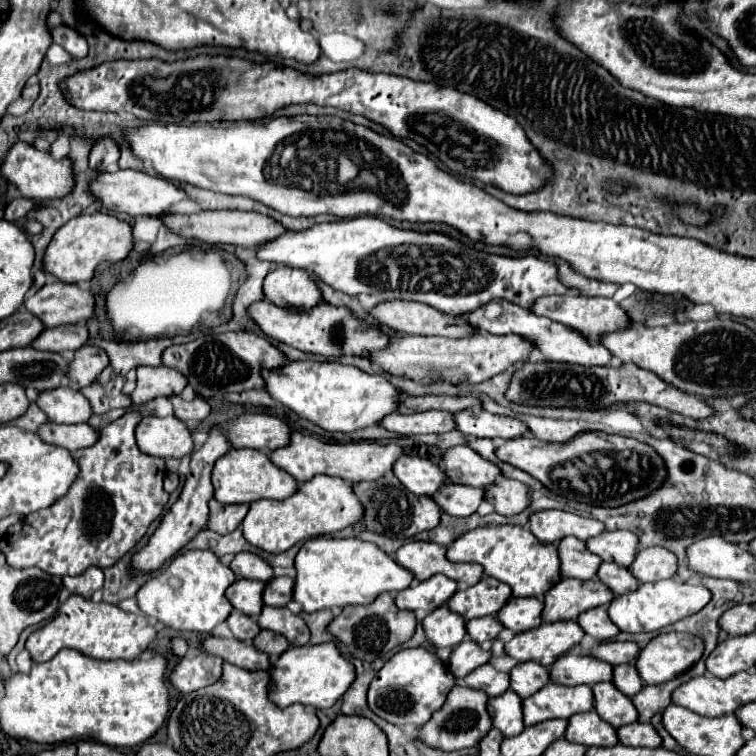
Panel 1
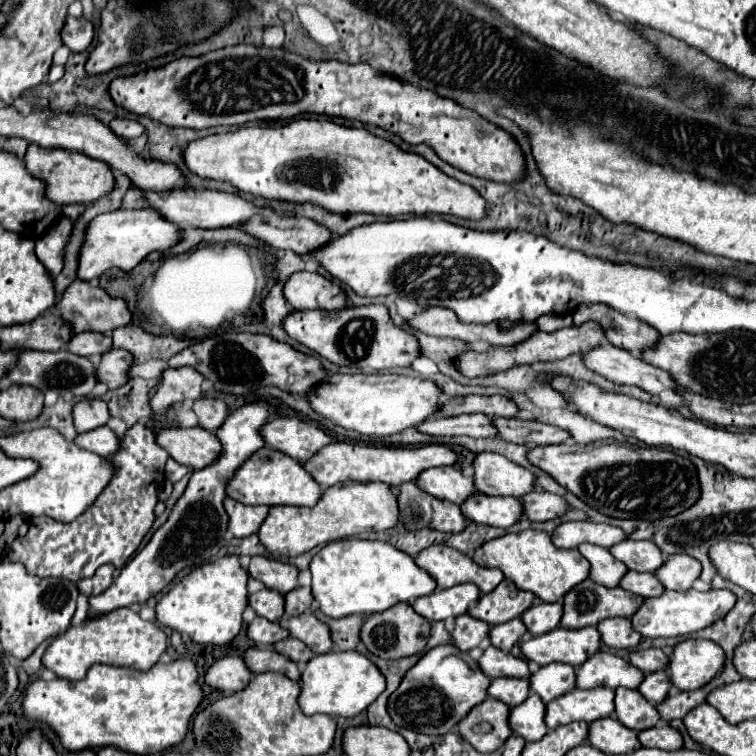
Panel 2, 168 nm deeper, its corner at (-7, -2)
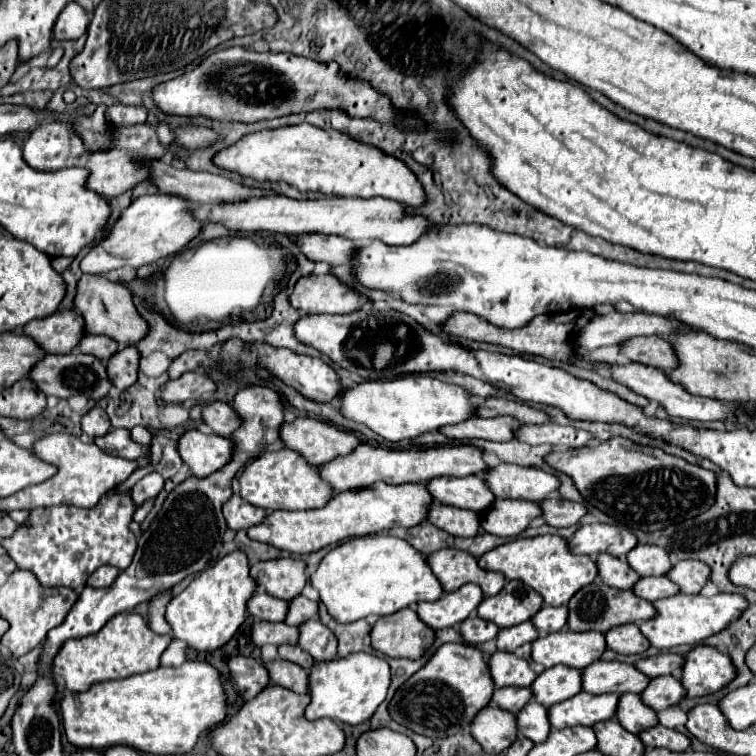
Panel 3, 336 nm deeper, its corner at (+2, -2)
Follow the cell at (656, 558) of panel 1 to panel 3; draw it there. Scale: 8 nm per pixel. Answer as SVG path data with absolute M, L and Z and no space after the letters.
M693 559L691 561L679 561L669 571L669 577L673 579L673 583L677 583L681 587L681 593L697 595L709 583L711 567L701 563L701 561L693 561Z

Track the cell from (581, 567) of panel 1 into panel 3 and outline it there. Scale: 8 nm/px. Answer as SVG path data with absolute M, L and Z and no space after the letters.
M597 555L597 563L599 563L599 577L609 587L633 589L635 583L641 579L641 575L633 571L625 559L613 555Z

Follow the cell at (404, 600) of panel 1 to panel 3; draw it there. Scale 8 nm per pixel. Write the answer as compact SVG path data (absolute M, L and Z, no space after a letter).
M467 583L467 587L461 587L453 593L445 593L441 599L433 603L419 603L417 613L423 619L423 623L427 623L431 629L445 629L465 621L481 601L481 587Z

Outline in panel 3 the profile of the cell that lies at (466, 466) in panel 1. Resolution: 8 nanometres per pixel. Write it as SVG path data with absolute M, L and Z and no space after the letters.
M499 463L497 467L489 469L485 477L497 499L523 499L539 503L555 495L561 485L559 477L553 473L509 463Z

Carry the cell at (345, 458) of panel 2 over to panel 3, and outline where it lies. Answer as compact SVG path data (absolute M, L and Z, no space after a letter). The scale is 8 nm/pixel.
M361 445L353 451L353 455L333 459L333 463L325 463L319 469L335 491L357 491L357 489L371 487L377 481L389 485L401 485L401 483L427 483L443 475L451 475L451 477L483 475L487 473L489 465L483 461L483 451L473 445L445 445L445 447L399 449L399 451Z

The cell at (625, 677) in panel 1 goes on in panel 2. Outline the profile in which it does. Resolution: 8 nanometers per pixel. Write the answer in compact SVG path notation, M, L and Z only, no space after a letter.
M654 671L654 673L646 673L642 683L638 685L638 691L644 695L644 699L652 705L664 701L668 689L670 689L670 679L666 675L666 671Z

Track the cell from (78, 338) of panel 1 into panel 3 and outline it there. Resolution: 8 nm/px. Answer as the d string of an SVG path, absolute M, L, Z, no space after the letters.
M87 335L79 343L79 351L81 353L91 353L97 359L103 359L103 361L109 361L109 357L117 353L117 349L119 349L119 345L113 339L97 337L97 335Z

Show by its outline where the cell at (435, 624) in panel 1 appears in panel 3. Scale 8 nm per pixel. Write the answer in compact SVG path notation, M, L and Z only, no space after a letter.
M471 615L471 619L465 619L461 623L461 635L469 645L479 645L485 641L495 639L499 633L499 627L491 621L483 621L477 615Z

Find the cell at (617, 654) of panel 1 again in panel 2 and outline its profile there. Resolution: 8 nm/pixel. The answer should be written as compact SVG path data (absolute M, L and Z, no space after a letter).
M640 649L640 651L632 651L628 655L628 661L642 673L648 673L648 671L664 669L668 663L668 657L662 649Z

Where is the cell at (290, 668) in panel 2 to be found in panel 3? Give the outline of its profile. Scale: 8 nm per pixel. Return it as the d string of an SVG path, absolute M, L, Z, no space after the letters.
M275 661L267 665L267 671L275 685L281 685L295 693L309 693L309 673L303 667L291 661Z

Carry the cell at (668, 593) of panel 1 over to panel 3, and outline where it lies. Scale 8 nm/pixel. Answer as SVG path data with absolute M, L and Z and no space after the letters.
M717 593L713 597L703 595L675 595L671 599L661 599L653 603L659 611L659 617L651 619L651 623L641 623L639 629L657 649L671 649L677 645L697 645L711 635L725 631L733 621L737 621L743 611L749 607L749 601L737 593Z

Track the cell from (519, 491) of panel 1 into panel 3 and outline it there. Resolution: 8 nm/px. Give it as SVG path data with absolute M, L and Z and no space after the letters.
M551 497L539 503L543 507L543 517L553 527L571 527L581 521L583 515L587 515L587 507L583 503L567 501L561 497Z

